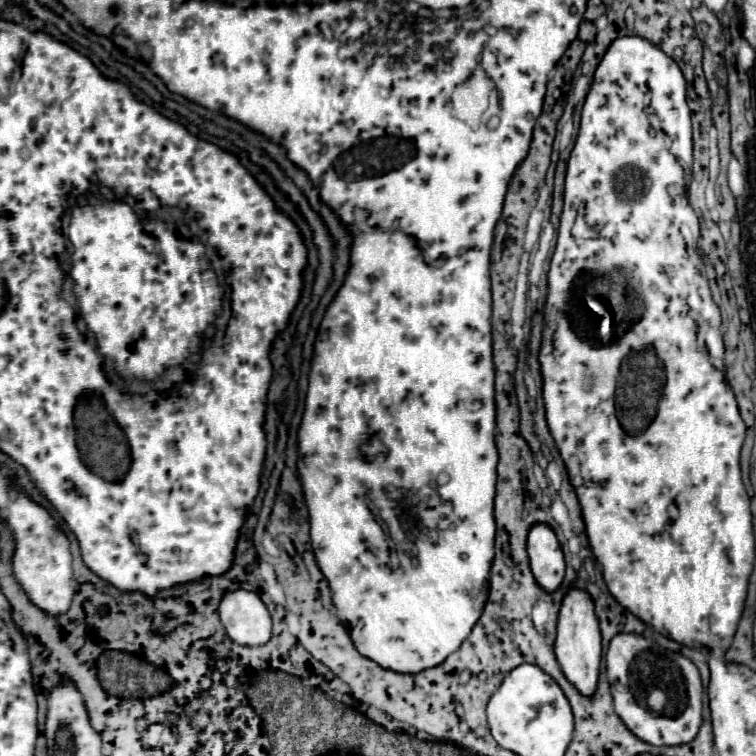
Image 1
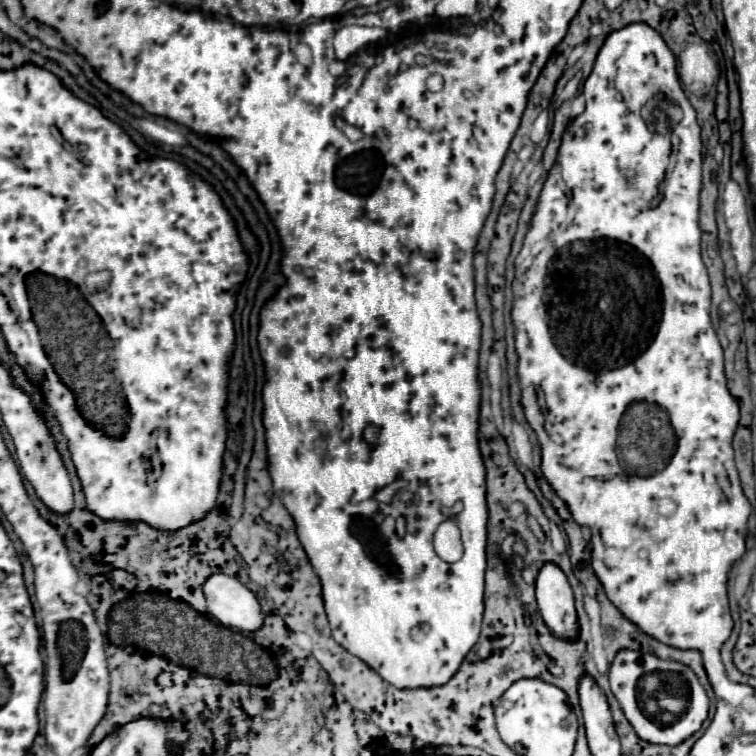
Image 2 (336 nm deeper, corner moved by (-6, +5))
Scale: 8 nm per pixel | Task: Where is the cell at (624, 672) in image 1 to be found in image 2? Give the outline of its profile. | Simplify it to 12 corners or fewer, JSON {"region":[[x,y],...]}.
{"region":[[622,649],[610,689],[636,735],[674,747],[708,717],[680,661]]}

